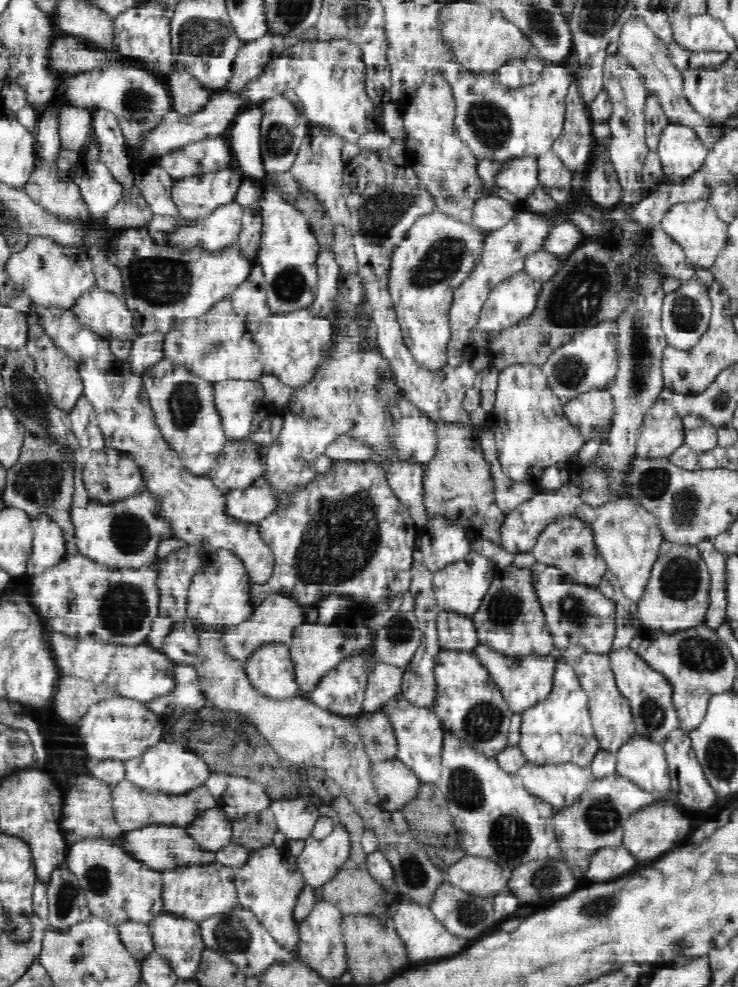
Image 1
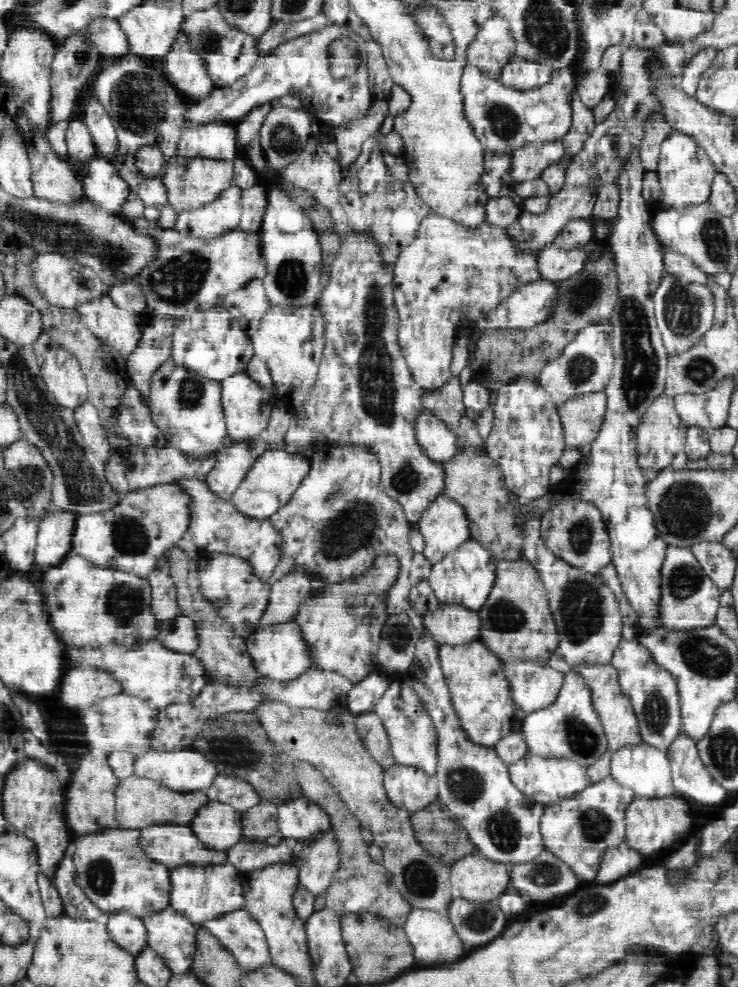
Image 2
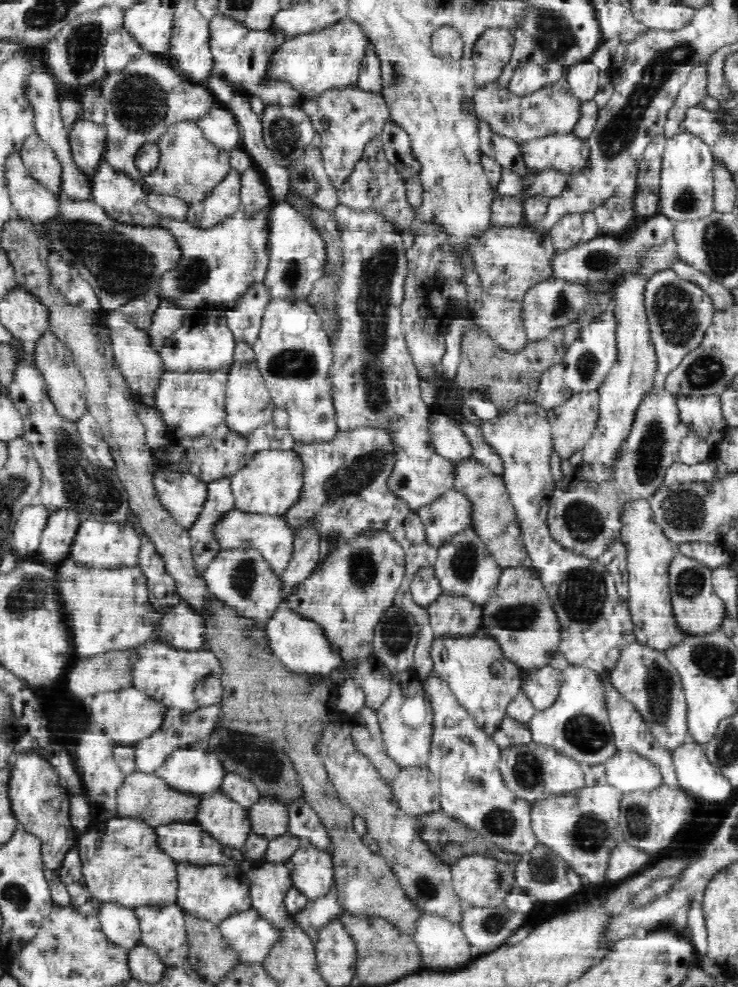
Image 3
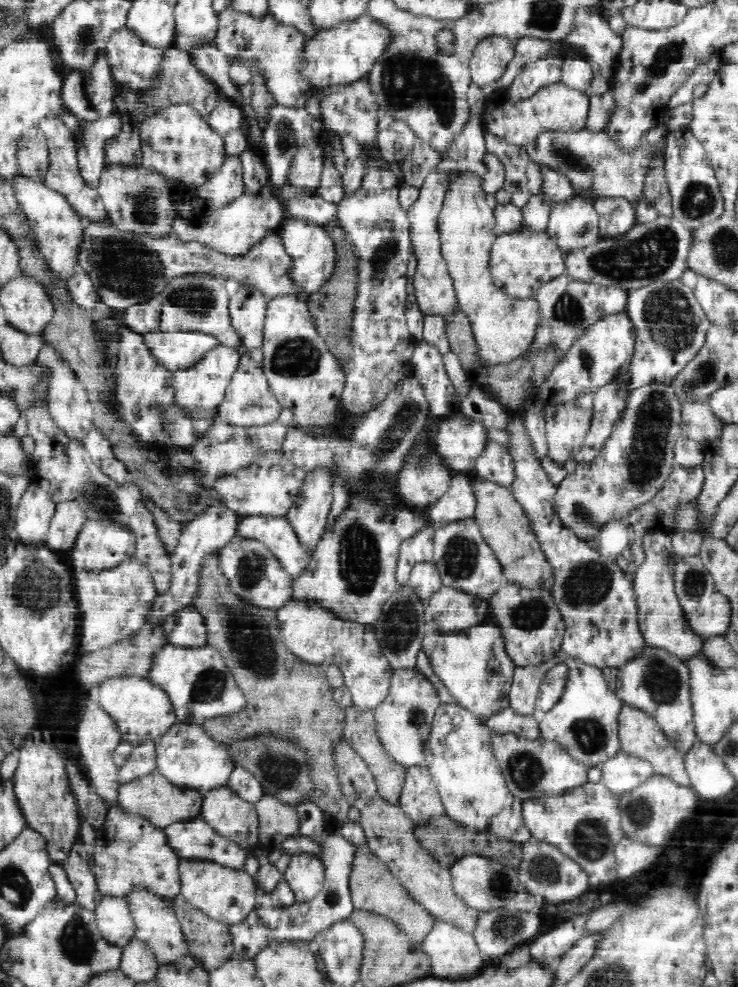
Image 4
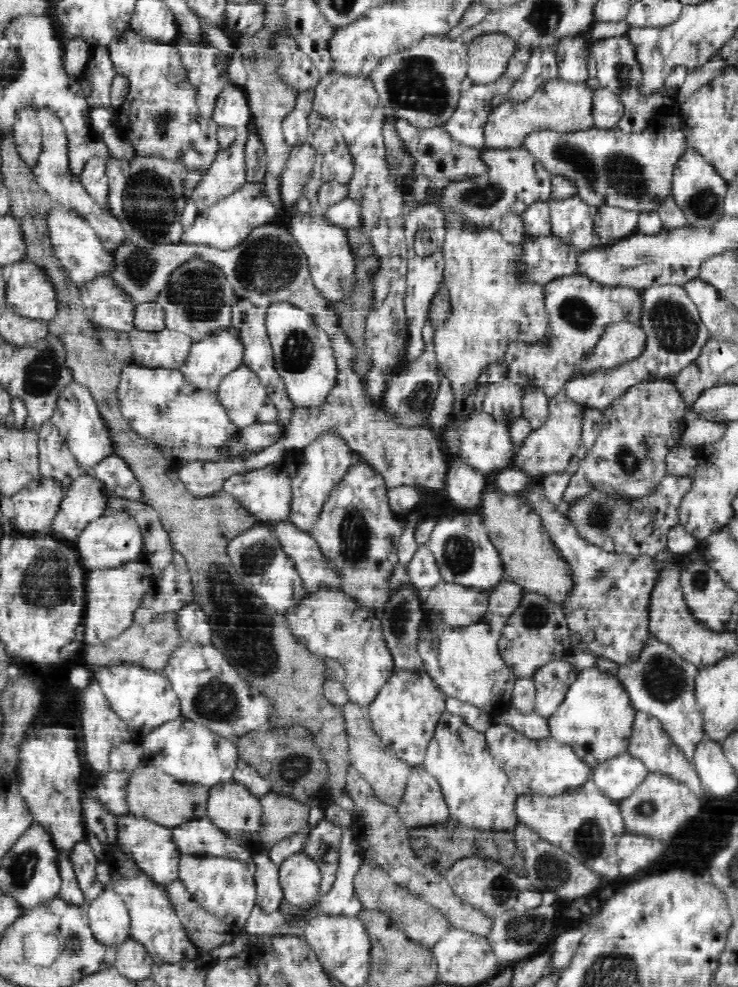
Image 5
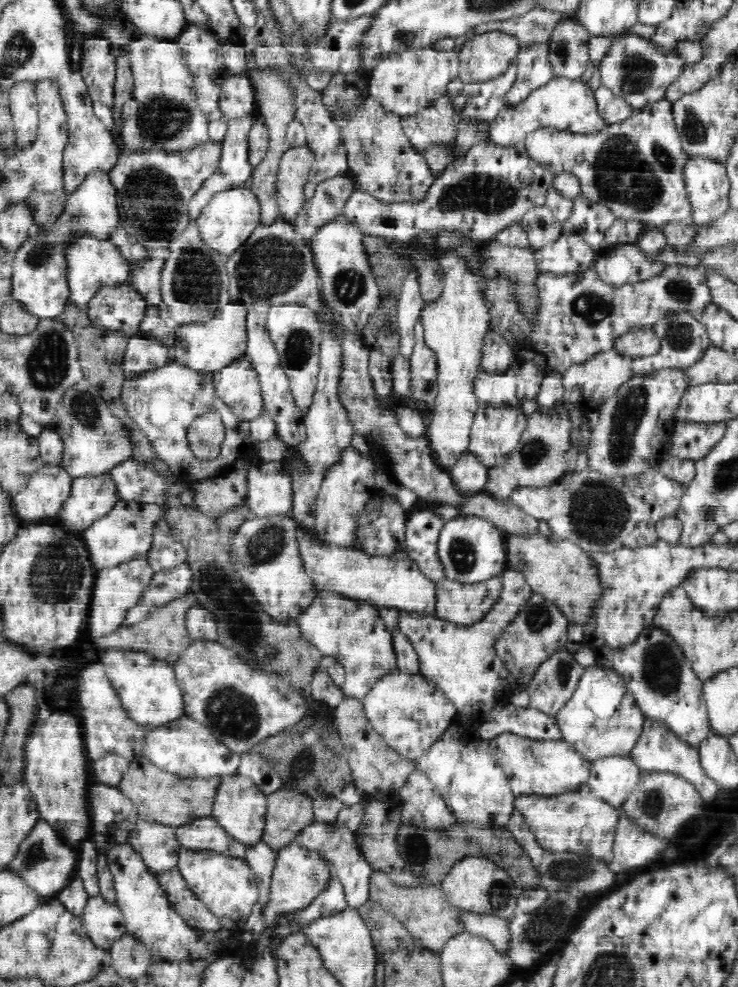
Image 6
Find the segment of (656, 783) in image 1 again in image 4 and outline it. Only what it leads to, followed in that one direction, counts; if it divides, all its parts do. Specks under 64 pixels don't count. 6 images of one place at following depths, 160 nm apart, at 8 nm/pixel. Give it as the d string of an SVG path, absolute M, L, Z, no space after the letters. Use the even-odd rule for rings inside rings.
M622 750L599 767L602 771L602 782L619 796L645 784L655 775L648 761Z

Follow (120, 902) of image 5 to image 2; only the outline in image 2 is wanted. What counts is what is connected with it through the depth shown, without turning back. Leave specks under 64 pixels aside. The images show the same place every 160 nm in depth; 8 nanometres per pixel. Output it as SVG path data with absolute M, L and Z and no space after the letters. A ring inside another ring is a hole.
M118 912L110 914L106 924L114 942L135 957L148 947L148 932L142 918L127 912Z

